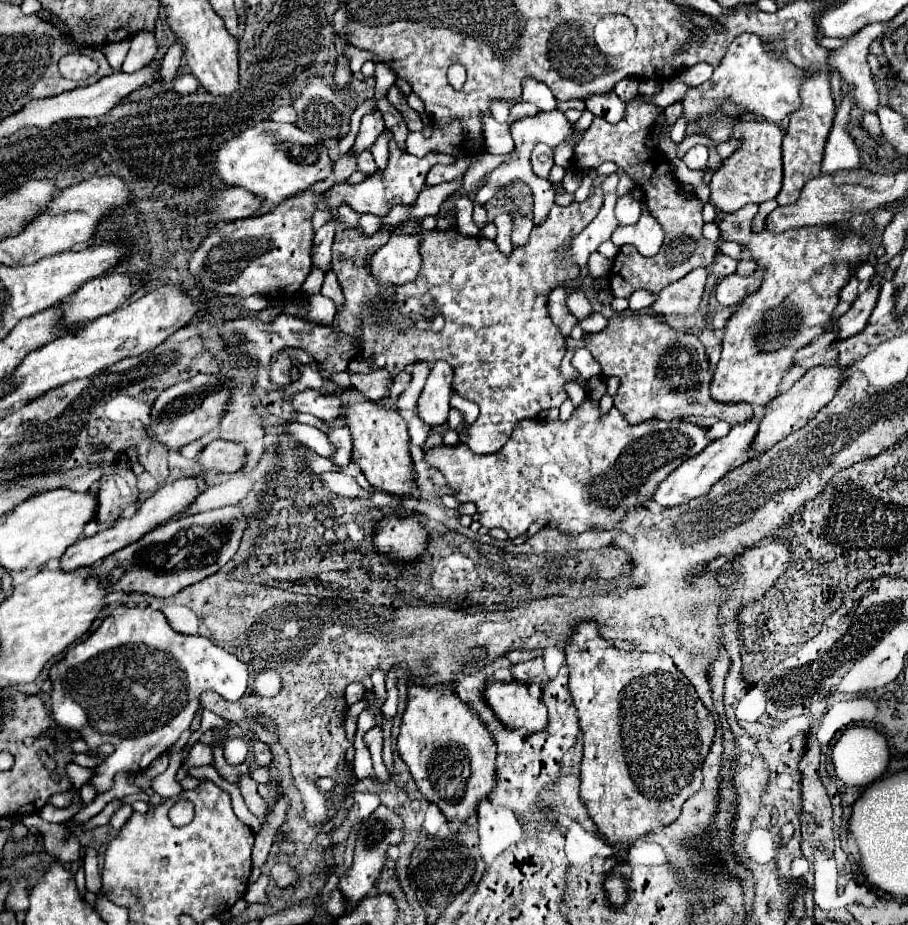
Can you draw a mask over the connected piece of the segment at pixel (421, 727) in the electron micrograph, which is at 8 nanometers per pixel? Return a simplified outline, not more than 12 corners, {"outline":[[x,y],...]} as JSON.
{"outline":[[407,682],[397,752],[449,822],[491,794],[493,736],[445,684]]}

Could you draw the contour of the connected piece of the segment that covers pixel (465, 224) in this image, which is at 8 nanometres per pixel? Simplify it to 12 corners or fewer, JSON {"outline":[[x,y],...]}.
{"outline":[[456,196],[456,226],[463,236],[479,235],[473,206]]}

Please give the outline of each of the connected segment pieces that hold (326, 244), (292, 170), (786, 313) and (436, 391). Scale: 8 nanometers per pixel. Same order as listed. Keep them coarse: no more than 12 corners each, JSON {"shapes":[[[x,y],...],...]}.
{"shapes":[[[333,224],[317,230],[313,268],[331,270]],[[259,122],[221,144],[225,184],[269,204],[327,180],[323,142]],[[829,226],[725,240],[765,268],[725,326],[711,398],[765,406],[871,244]],[[435,362],[417,404],[429,428],[449,418],[453,370]]]}

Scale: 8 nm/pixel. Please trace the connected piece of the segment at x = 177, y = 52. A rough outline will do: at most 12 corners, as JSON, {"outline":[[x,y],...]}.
{"outline":[[176,41],[161,62],[159,83],[171,82],[183,56]]}

